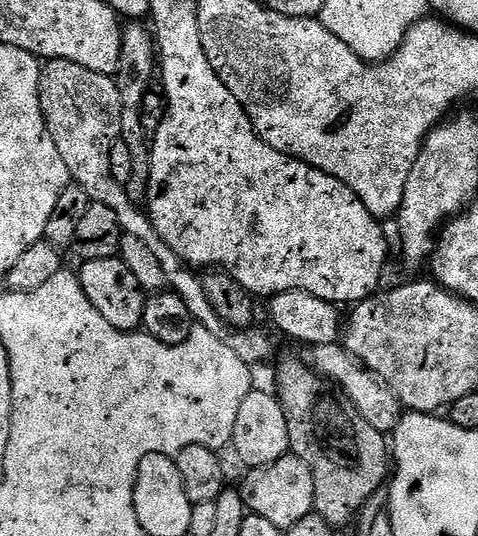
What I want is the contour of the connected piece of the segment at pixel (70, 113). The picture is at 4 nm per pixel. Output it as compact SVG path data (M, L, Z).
M53 59L42 68L39 76L39 100L49 137L53 137L53 145L57 145L57 153L61 153L61 161L65 161L65 169L69 169L74 186L85 189L91 202L113 209L113 213L117 213L117 221L121 221L124 235L132 235L149 245L157 261L161 261L161 269L165 269L167 287L176 291L181 301L185 301L192 320L198 326L209 329L213 337L229 345L229 349L233 349L233 353L237 353L237 357L248 365L265 362L275 351L270 337L256 329L244 333L219 316L209 297L205 297L202 278L183 264L181 257L177 257L177 253L173 253L165 241L161 241L157 229L153 229L150 215L129 201L126 186L113 177L109 169L109 149L113 149L113 145L121 139L121 93L114 78L93 73L93 69L85 69L81 65L73 65L73 61Z

